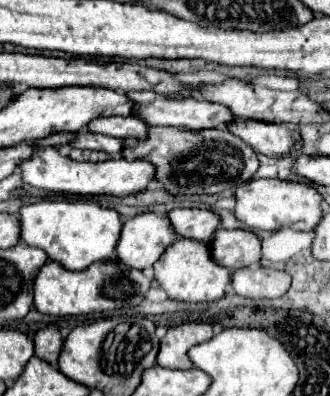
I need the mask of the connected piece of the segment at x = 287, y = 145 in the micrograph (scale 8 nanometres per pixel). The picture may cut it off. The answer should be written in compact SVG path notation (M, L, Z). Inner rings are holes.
M234 120L226 124L226 128L240 136L246 144L252 146L254 152L264 156L284 156L292 152L292 148L300 146L300 134L296 128L288 124L262 122L262 120Z

